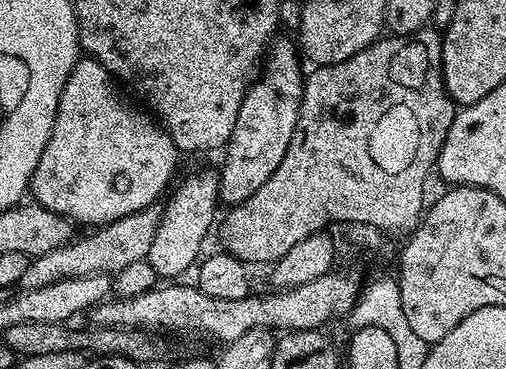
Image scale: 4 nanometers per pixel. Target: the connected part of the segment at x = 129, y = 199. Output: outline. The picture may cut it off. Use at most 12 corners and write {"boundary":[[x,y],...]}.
{"boundary":[[85,55],[33,172],[78,226],[154,204],[176,143]]}

